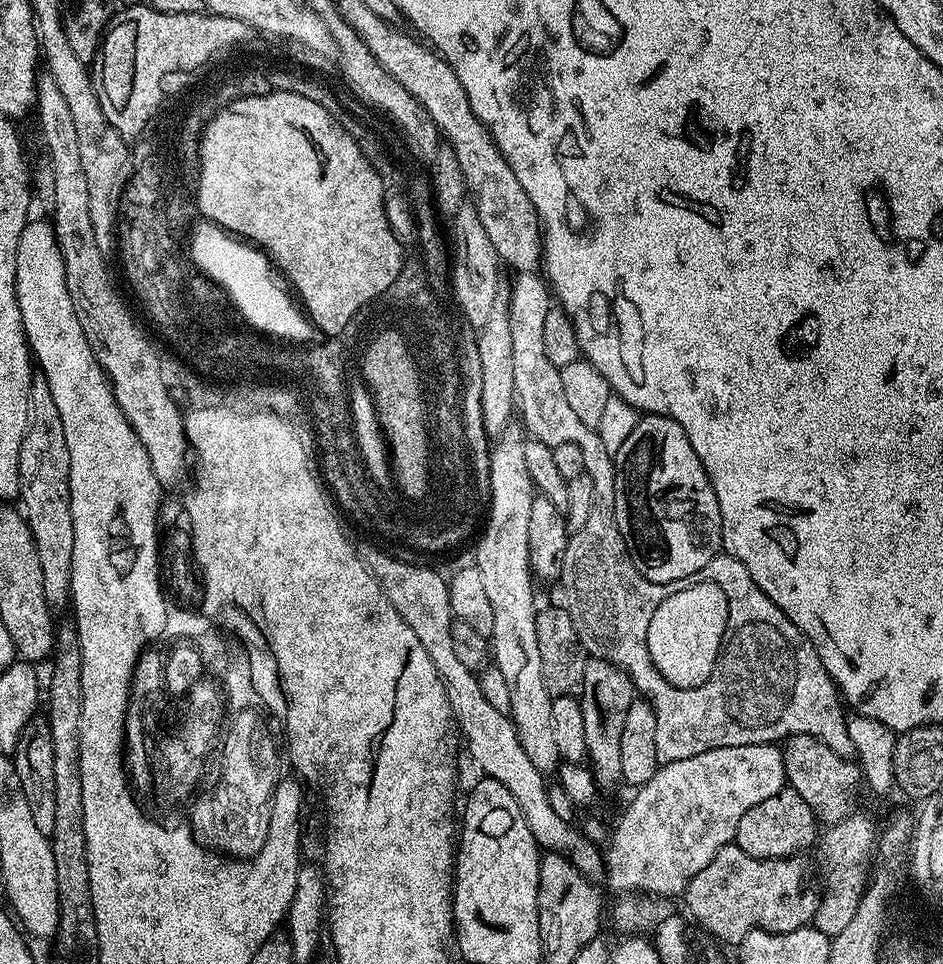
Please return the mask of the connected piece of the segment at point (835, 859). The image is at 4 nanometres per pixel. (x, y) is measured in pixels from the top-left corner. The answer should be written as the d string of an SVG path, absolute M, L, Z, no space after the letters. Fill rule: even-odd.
M860 810L853 811L852 815L823 829L818 849L820 848L820 880L824 883L824 888L822 887L814 926L829 938L837 936L854 919L854 910L858 910L858 902L870 879L870 865L877 844L878 824L870 817L863 816Z

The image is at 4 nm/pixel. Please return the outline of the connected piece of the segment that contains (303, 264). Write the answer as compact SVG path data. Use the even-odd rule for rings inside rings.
M265 91L261 96L242 97L227 107L220 109L211 121L205 125L199 142L199 179L196 182L194 201L201 217L216 216L216 220L224 220L228 228L240 228L240 232L248 232L248 236L256 236L256 240L264 240L272 252L276 252L276 260L288 268L288 276L296 280L296 288L304 292L304 300L308 300L308 308L312 308L312 316L328 328L328 337L339 337L346 314L351 314L352 307L361 298L367 298L374 290L384 288L384 283L392 280L394 266L400 265L400 248L395 248L394 230L387 228L384 215L387 210L382 203L382 183L375 166L364 157L358 146L356 137L347 132L335 120L325 113L318 102L306 98L297 92Z

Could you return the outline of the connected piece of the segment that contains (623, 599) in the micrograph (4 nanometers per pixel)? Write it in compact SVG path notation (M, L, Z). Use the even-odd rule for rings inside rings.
M516 272L514 278L516 281L512 284L512 296L509 295L507 301L510 339L514 345L514 390L516 391L519 419L531 439L540 440L544 444L550 445L552 449L557 448L563 442L574 442L575 445L578 445L583 450L585 475L590 478L590 482L594 482L594 510L590 510L590 518L586 518L586 526L582 526L582 530L571 533L566 546L566 558L562 562L562 574L558 581L558 587L564 591L562 604L570 614L570 622L574 622L574 630L578 634L585 653L597 660L609 660L610 663L618 665L622 671L627 672L628 677L632 679L633 689L647 700L648 705L654 710L654 718L658 720L658 735L654 742L658 745L656 757L660 765L678 762L682 758L694 758L694 754L702 754L706 750L714 750L722 746L776 744L787 740L789 736L797 736L798 734L818 738L818 742L830 746L830 750L834 750L834 754L845 758L855 757L854 742L850 742L848 720L846 715L844 716L846 708L842 703L842 697L836 683L830 678L826 666L822 666L822 658L818 658L814 646L805 638L802 630L798 630L798 626L794 626L794 622L790 622L790 618L786 618L786 614L782 614L782 610L778 610L778 606L774 606L774 602L770 602L770 598L766 598L766 594L762 594L762 590L756 585L754 578L750 578L750 570L746 570L746 566L742 566L742 562L738 562L733 556L727 554L717 554L710 562L706 562L706 566L702 566L702 570L698 570L698 574L690 574L686 578L675 580L669 584L655 584L645 580L643 574L632 567L632 559L628 553L626 542L618 530L616 511L614 510L615 457L608 454L597 429L586 426L586 422L582 422L574 415L574 410L568 405L562 386L560 369L550 362L550 358L546 354L546 341L545 335L542 334L542 328L546 322L546 314L554 307L553 297L550 295L545 281L536 272ZM666 672L680 672L680 680L672 680Z

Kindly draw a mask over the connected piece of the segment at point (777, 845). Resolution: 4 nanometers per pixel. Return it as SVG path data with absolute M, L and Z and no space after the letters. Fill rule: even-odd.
M787 786L774 798L766 798L766 802L758 802L758 806L750 806L746 814L742 814L742 822L738 822L734 843L750 858L759 860L783 860L786 856L803 853L817 843L818 821L815 814L806 806L806 802L793 788Z

